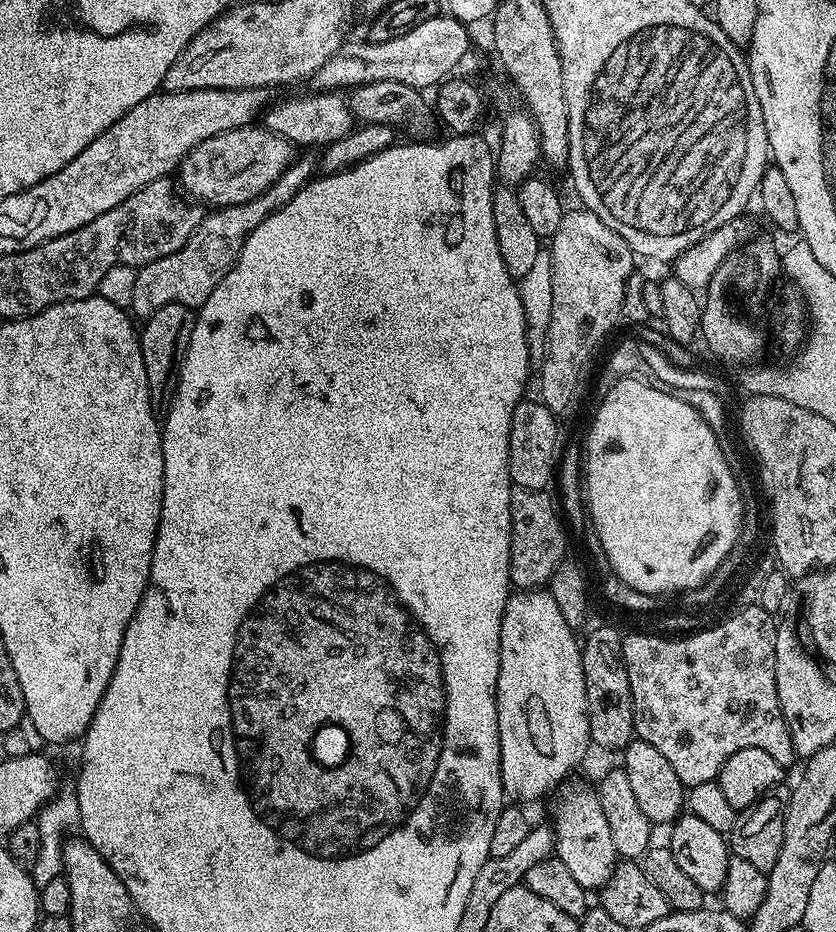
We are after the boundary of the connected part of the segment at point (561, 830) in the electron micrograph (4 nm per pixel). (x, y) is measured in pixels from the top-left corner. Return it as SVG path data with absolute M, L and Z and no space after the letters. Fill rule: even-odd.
M595 791L576 792L557 810L554 856L555 859L566 862L566 867L570 869L570 874L574 874L578 886L586 890L599 890L611 879L618 857L610 825L606 823L606 814L602 814L602 802Z

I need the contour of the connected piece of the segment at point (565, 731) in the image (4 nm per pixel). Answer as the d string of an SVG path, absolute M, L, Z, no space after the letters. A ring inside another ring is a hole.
M516 590L504 607L500 627L500 669L496 683L496 709L500 731L500 773L509 797L532 800L548 792L590 749L588 699L577 633L562 618L558 602L548 590Z

